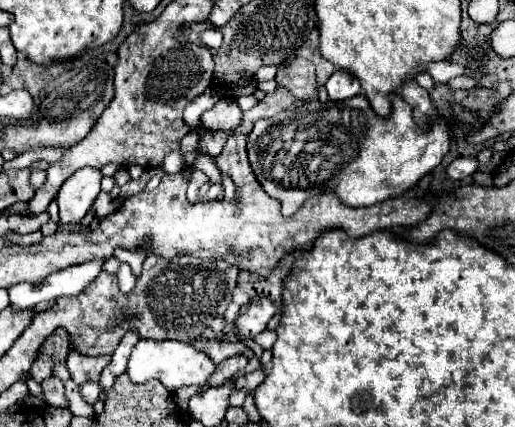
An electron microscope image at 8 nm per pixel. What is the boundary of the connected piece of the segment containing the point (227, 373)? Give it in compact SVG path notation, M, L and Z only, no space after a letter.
M232 356L232 358L222 360L222 362L216 366L214 378L210 378L208 386L222 386L222 384L228 382L236 372L240 372L246 364L248 364L248 358L246 358L246 356Z

